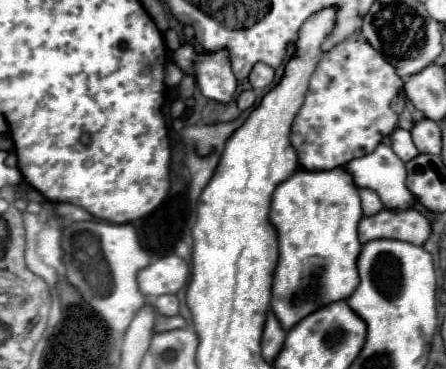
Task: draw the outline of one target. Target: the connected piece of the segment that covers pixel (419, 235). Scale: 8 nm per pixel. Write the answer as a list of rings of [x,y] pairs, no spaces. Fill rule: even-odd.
[[[380,210],[374,216],[364,216],[358,224],[362,244],[380,238],[404,240],[422,246],[430,236],[430,222],[416,210]]]

